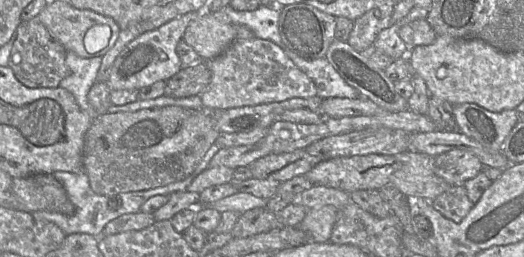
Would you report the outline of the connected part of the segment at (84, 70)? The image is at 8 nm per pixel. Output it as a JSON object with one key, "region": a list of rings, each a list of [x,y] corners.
{"region":[[[67,52],[68,75],[59,86],[72,93],[79,107],[86,112],[91,110],[88,94],[97,81],[97,73],[101,64],[102,57],[82,58],[74,52]]]}

